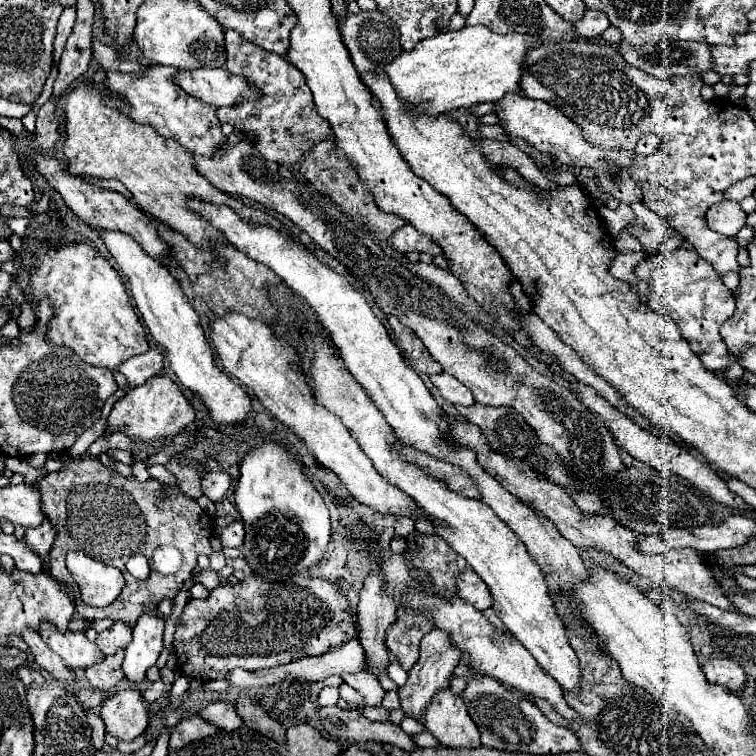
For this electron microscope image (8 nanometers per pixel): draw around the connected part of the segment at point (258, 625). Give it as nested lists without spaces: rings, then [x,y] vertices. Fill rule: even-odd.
[[[294,576],[286,582],[266,582],[262,578],[244,578],[238,584],[226,584],[210,590],[208,600],[190,600],[176,624],[174,652],[178,670],[188,678],[220,680],[236,666],[244,670],[258,670],[288,664],[306,656],[320,656],[332,648],[346,644],[356,636],[354,614],[346,594],[324,578]]]

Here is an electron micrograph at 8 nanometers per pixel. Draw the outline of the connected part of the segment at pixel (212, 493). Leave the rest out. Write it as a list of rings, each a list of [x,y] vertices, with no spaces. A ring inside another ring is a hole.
[[[212,468],[202,478],[202,494],[208,496],[212,502],[218,502],[218,500],[222,500],[226,496],[228,482],[230,482],[230,476],[224,470]]]

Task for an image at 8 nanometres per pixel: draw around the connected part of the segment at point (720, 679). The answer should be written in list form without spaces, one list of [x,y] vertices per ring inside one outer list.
[[[710,658],[704,664],[704,674],[706,674],[706,678],[712,684],[722,684],[722,686],[730,688],[732,692],[742,692],[746,688],[746,674],[744,674],[744,670],[732,660]]]

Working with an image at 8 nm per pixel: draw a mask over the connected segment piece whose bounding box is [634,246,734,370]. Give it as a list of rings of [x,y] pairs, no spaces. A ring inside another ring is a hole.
[[[682,246],[672,252],[650,256],[636,264],[634,274],[638,280],[652,286],[646,306],[656,314],[670,316],[680,330],[680,336],[688,340],[692,352],[702,360],[706,370],[726,370],[730,354],[722,342],[718,330],[734,314],[734,296],[722,284],[722,276],[704,262],[692,246]]]

